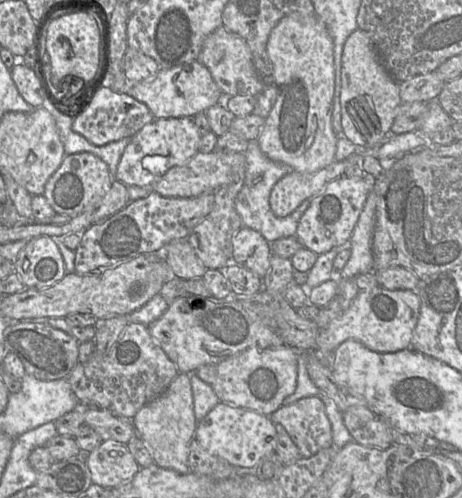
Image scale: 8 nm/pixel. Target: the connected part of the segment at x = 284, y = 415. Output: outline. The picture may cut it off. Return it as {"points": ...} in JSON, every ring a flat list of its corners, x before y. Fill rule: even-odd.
{"points":[[318,396,301,398,289,405,281,405,270,415,274,424,281,424,298,447,303,458,309,458,324,448,333,446,332,427,323,401]]}

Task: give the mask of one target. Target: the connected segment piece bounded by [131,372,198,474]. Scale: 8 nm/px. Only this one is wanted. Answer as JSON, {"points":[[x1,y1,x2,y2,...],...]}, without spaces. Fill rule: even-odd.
{"points":[[180,372,167,389,144,405,131,421,137,436,150,448,156,465,180,474,190,472,188,462,190,442,195,437,198,421,194,414,193,393,188,373]]}

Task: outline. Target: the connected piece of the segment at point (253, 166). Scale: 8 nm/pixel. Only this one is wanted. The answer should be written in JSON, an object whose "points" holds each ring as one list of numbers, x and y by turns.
{"points":[[250,141,245,152,247,169,244,184,235,199,235,208,243,226,258,231,269,243,284,237,296,235,299,221,310,206,311,199,305,200,293,213,279,218,270,207,270,194,274,185,291,169,284,163,268,158,260,149,257,141]]}

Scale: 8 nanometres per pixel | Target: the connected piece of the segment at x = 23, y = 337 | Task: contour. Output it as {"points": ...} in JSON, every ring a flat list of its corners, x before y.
{"points":[[10,322,2,332,2,344,6,353,13,353,22,361,25,374,43,381,67,379,79,362,78,341,46,323]]}

